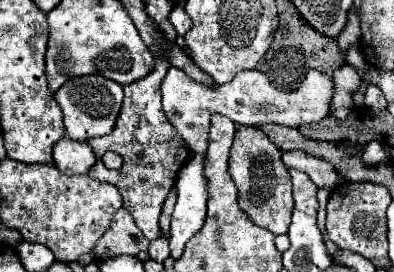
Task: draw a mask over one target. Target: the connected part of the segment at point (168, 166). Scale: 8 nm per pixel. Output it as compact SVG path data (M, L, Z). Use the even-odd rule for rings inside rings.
M160 52L155 55L158 56L155 57L152 73L124 87L124 103L122 103L114 131L106 137L88 141L88 145L94 149L94 155L96 155L96 165L90 169L88 175L92 179L112 183L120 191L124 209L130 211L136 225L142 229L142 233L148 239L160 237L158 217L160 217L164 199L174 187L180 167L190 157L188 145L184 143L184 139L180 139L180 133L172 127L172 123L168 123L162 111L162 103L160 103L160 83L166 71L170 69L170 63L164 53ZM106 151L114 151L124 159L118 171L112 171L102 163L102 155Z

